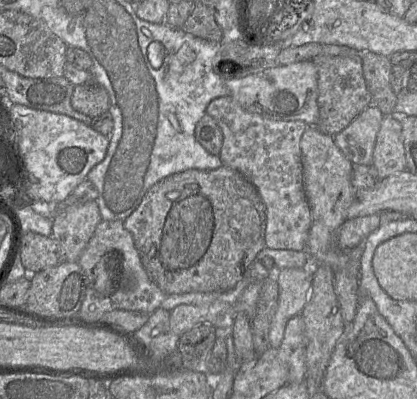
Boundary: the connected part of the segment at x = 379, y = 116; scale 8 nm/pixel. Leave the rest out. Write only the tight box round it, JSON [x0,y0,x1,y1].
[333,104,384,166]

